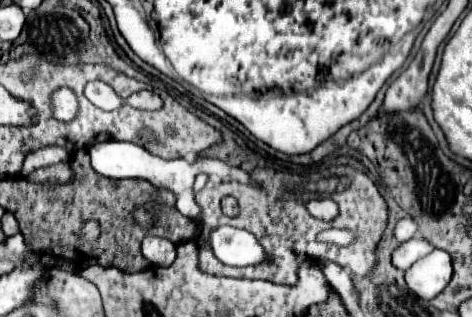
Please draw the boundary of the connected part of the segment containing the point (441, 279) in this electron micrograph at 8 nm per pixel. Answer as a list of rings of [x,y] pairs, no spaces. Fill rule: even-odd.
[[[434,250],[406,270],[408,288],[424,298],[436,298],[452,278],[452,260],[444,250]]]

